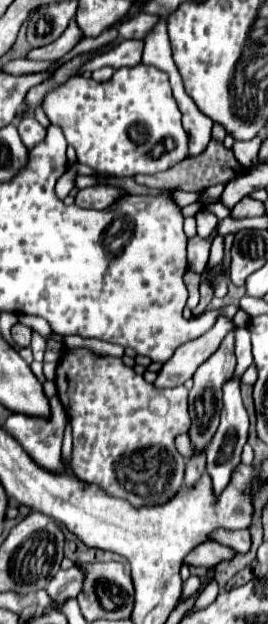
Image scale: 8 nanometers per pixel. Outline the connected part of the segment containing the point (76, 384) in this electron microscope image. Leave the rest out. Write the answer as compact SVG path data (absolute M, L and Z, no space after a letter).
M87 348L65 350L57 364L57 396L67 412L73 430L73 452L71 452L71 470L81 480L99 480L111 496L123 496L123 500L141 506L141 504L163 504L175 496L183 484L185 458L177 452L173 438L185 434L189 428L187 416L187 388L157 388L155 384L145 382L143 376L135 374L133 368L125 366L121 358L101 356Z

